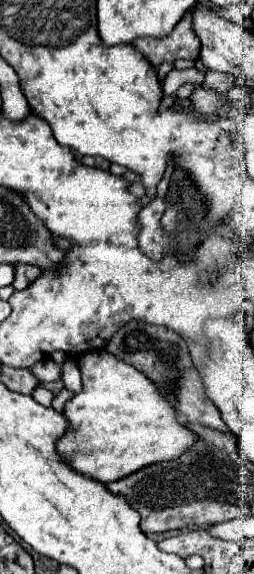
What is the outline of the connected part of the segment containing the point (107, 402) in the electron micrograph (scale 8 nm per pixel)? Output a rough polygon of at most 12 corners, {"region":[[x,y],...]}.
{"region":[[82,354],[56,446],[108,484],[196,434],[134,366]]}

